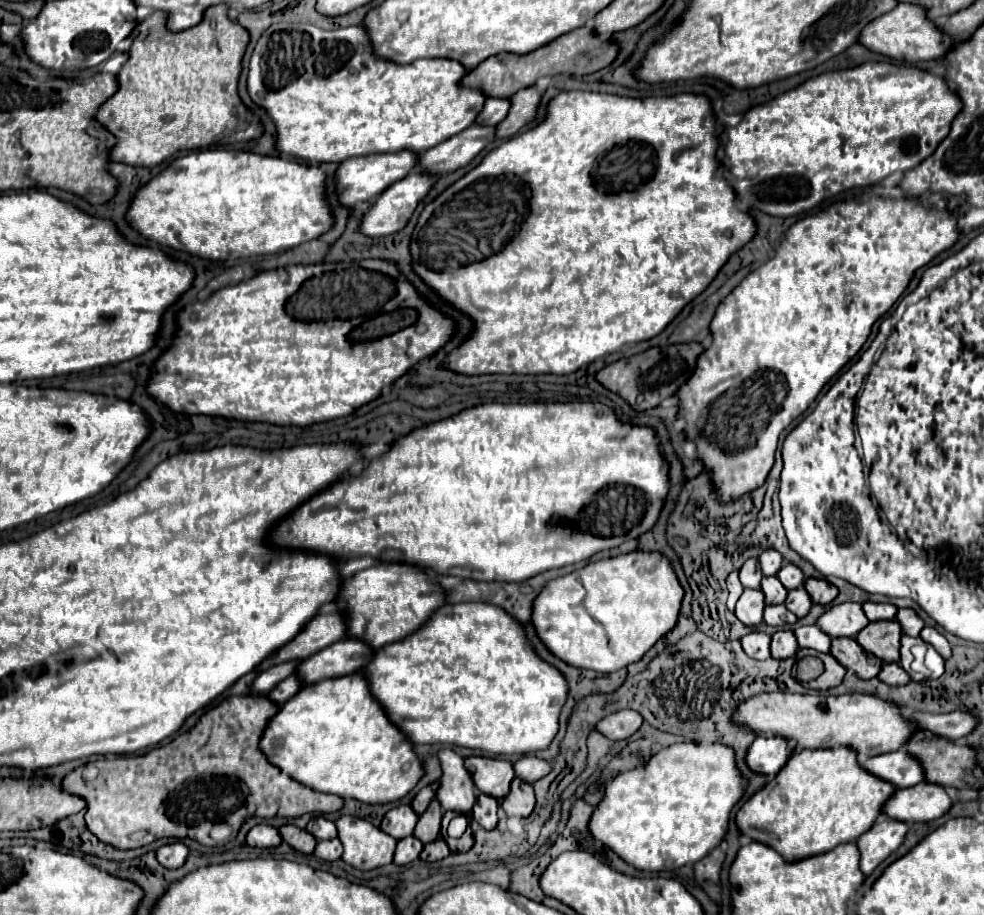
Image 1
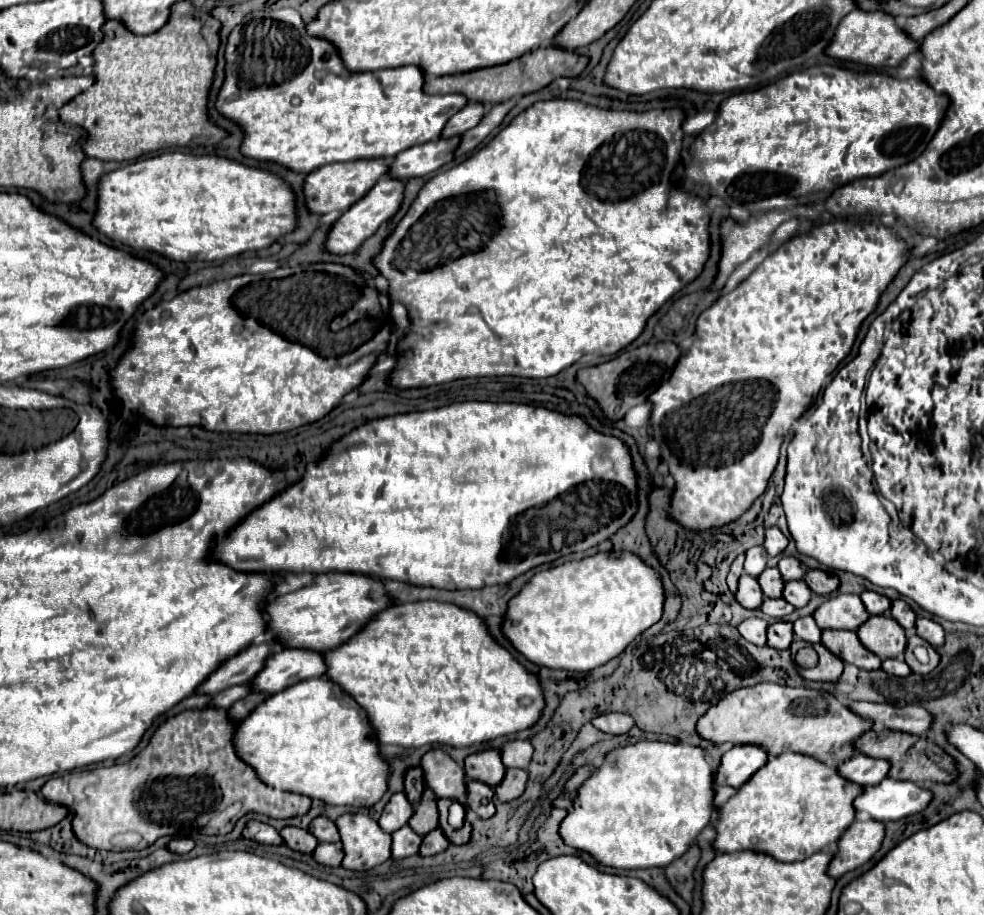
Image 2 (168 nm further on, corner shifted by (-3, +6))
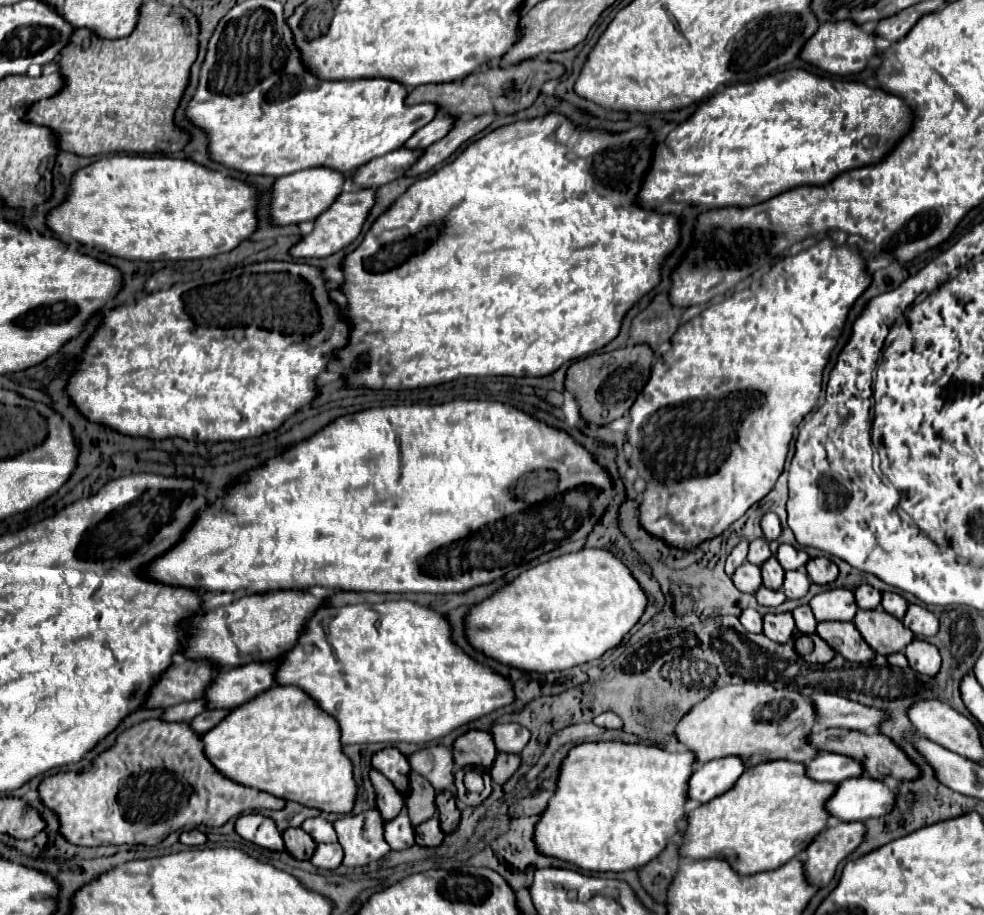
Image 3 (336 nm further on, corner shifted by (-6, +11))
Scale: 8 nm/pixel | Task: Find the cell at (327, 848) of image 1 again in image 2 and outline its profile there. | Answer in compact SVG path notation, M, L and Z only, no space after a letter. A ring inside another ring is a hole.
M319 843L313 857L321 865L339 867L341 859L343 859L343 847L341 847L341 843Z

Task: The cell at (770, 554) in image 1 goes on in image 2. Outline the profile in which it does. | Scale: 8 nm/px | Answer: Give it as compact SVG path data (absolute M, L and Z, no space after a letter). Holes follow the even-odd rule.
M769 527L765 531L765 543L763 545L765 545L767 553L771 557L775 557L775 555L779 555L787 547L787 537L781 533L779 527Z

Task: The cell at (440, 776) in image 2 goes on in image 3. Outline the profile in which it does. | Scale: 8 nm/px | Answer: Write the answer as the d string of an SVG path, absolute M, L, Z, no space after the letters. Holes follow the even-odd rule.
M430 746L420 752L414 752L408 756L408 762L414 772L422 774L436 792L454 790L454 774L456 764L452 758L452 752L444 746Z

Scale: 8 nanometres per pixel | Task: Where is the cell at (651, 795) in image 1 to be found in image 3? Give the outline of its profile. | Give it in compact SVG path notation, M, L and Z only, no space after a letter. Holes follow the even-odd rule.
M588 742L574 746L562 762L558 790L536 824L534 840L538 850L596 872L624 872L646 866L656 854L664 852L668 840L678 832L678 822L686 818L684 804L694 762L692 752L666 752L652 744Z

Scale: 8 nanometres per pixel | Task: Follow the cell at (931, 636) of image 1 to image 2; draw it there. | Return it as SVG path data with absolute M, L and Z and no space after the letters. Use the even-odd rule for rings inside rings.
M919 617L915 621L915 633L925 639L929 645L933 645L935 649L941 647L941 641L945 641L945 631L939 623L935 623L933 619L927 619L927 617Z

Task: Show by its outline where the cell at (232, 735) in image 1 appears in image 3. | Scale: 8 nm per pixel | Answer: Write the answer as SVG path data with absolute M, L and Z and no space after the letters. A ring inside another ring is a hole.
M146 720L128 730L124 730L116 744L100 754L94 762L94 772L90 774L74 774L74 772L58 772L48 776L38 786L40 800L52 808L60 818L60 832L68 842L78 846L98 846L90 834L94 830L110 830L114 834L116 844L146 844L154 846L170 832L186 828L186 826L222 826L232 816L238 816L244 810L268 808L282 810L286 800L276 798L268 792L260 792L256 788L238 784L224 774L220 774L206 758L202 736L194 734L190 724L186 722L164 722L164 720Z

